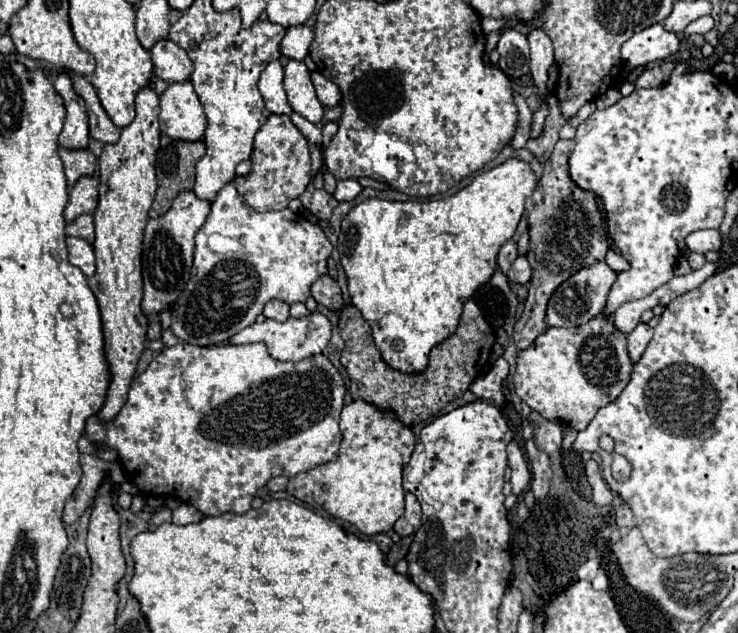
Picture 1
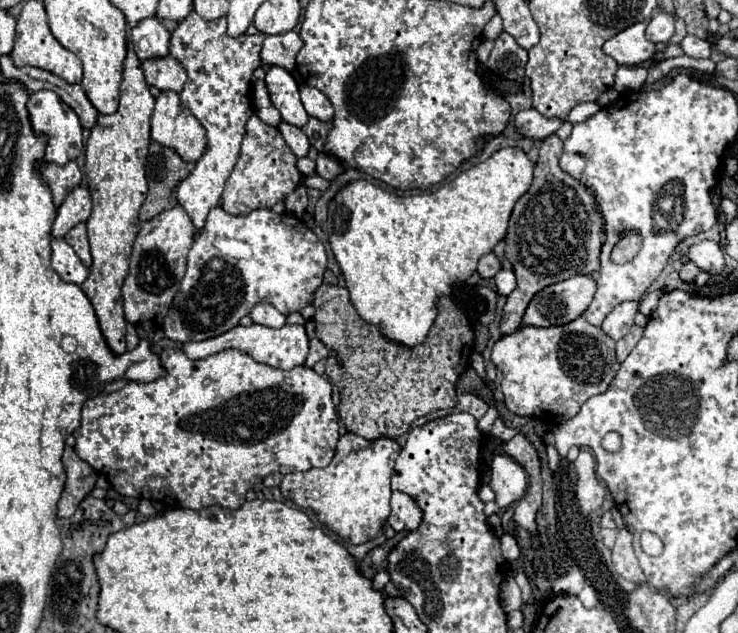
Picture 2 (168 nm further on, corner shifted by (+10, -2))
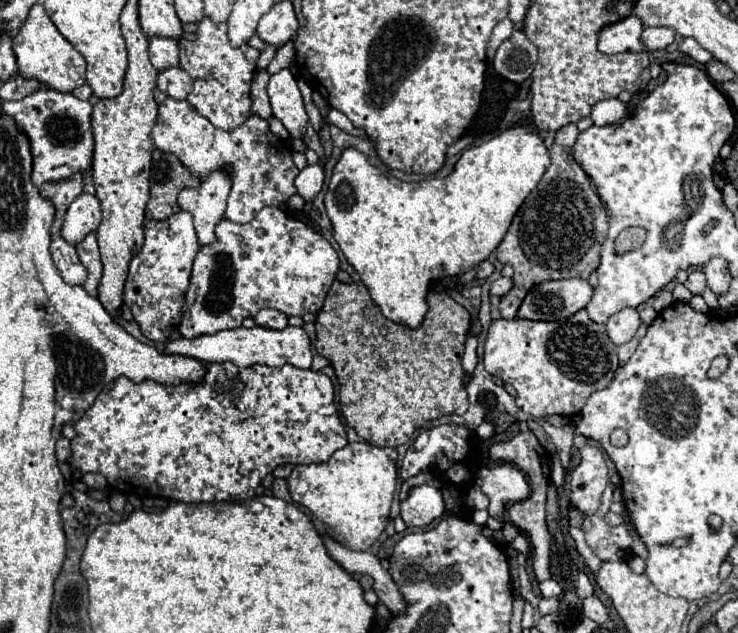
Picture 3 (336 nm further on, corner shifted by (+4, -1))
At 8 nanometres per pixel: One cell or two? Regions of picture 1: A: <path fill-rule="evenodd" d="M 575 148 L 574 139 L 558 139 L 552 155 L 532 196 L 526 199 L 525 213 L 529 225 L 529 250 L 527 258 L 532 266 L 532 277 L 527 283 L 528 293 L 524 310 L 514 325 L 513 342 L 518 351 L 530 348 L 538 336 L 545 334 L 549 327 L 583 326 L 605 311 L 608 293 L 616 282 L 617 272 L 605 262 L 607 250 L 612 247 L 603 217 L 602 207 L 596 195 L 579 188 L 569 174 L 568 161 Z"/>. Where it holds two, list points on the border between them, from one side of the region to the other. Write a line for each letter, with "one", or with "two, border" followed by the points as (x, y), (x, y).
A: two, border (604, 261), (599, 260), (581, 267), (551, 294), (545, 313), (548, 327)

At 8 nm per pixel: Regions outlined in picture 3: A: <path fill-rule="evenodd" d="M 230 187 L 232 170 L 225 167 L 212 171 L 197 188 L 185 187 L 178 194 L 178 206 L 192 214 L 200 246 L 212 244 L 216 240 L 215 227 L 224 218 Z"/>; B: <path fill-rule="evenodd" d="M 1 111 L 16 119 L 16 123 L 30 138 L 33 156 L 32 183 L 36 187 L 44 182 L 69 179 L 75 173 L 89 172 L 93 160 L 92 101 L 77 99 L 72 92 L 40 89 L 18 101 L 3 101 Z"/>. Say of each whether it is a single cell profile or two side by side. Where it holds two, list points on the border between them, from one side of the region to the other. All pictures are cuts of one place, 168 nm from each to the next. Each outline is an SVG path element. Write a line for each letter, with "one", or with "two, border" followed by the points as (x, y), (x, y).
A: one
B: one

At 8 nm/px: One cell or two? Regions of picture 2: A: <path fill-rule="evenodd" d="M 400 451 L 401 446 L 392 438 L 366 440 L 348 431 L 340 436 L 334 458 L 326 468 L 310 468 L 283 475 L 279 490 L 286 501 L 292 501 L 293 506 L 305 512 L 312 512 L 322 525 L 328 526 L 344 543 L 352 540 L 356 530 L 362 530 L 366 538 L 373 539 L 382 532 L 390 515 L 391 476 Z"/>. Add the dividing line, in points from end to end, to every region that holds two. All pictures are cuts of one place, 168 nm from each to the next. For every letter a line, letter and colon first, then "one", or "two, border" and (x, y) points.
A: one

